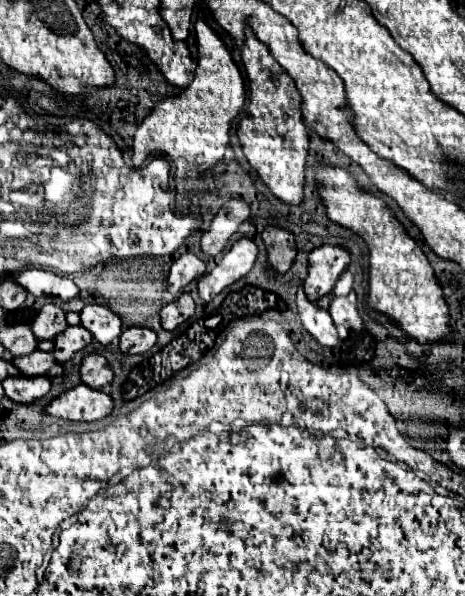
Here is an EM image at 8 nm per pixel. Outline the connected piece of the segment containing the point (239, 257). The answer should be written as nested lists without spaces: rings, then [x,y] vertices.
[[[241,238],[233,248],[223,256],[223,260],[197,282],[199,296],[205,302],[211,302],[223,288],[241,280],[257,260],[257,246],[249,238]]]

